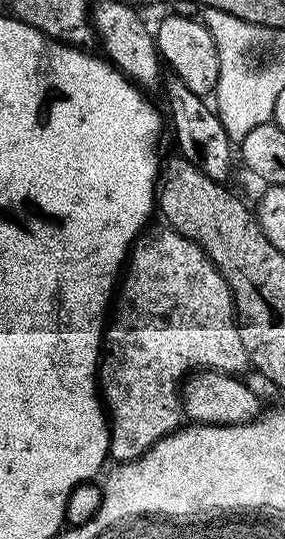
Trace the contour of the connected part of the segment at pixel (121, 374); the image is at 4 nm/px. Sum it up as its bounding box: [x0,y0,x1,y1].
[98,228,250,464]

